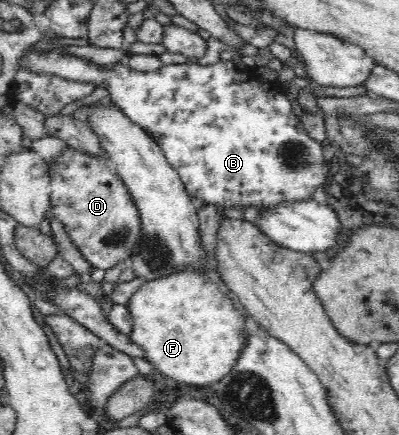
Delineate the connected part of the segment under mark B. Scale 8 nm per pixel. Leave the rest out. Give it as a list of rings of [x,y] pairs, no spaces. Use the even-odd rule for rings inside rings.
[[[28,48],[25,49],[24,55],[19,61],[19,68],[27,68],[27,70],[31,70],[32,72],[49,73],[71,81],[91,82],[91,84],[95,84],[95,87],[97,85],[105,85],[106,89],[108,89],[111,102],[119,107],[133,123],[142,127],[145,133],[163,150],[167,162],[178,172],[187,194],[192,198],[202,199],[207,204],[217,204],[224,208],[234,208],[233,206],[238,205],[243,211],[245,211],[249,205],[253,205],[259,212],[267,211],[267,209],[271,209],[271,206],[277,204],[309,199],[317,188],[325,187],[329,183],[330,178],[327,178],[329,169],[324,169],[324,165],[327,162],[323,156],[322,145],[309,137],[305,128],[303,128],[295,103],[291,103],[287,100],[287,95],[277,87],[275,82],[267,79],[264,81],[260,80],[257,73],[253,73],[246,65],[241,65],[236,60],[219,60],[212,65],[191,64],[189,62],[183,64],[163,64],[155,71],[140,72],[131,69],[126,61],[122,61],[114,66],[103,67],[90,60],[74,55],[55,53],[54,51],[51,51],[51,53],[38,53],[38,51],[32,51],[32,49]]]

